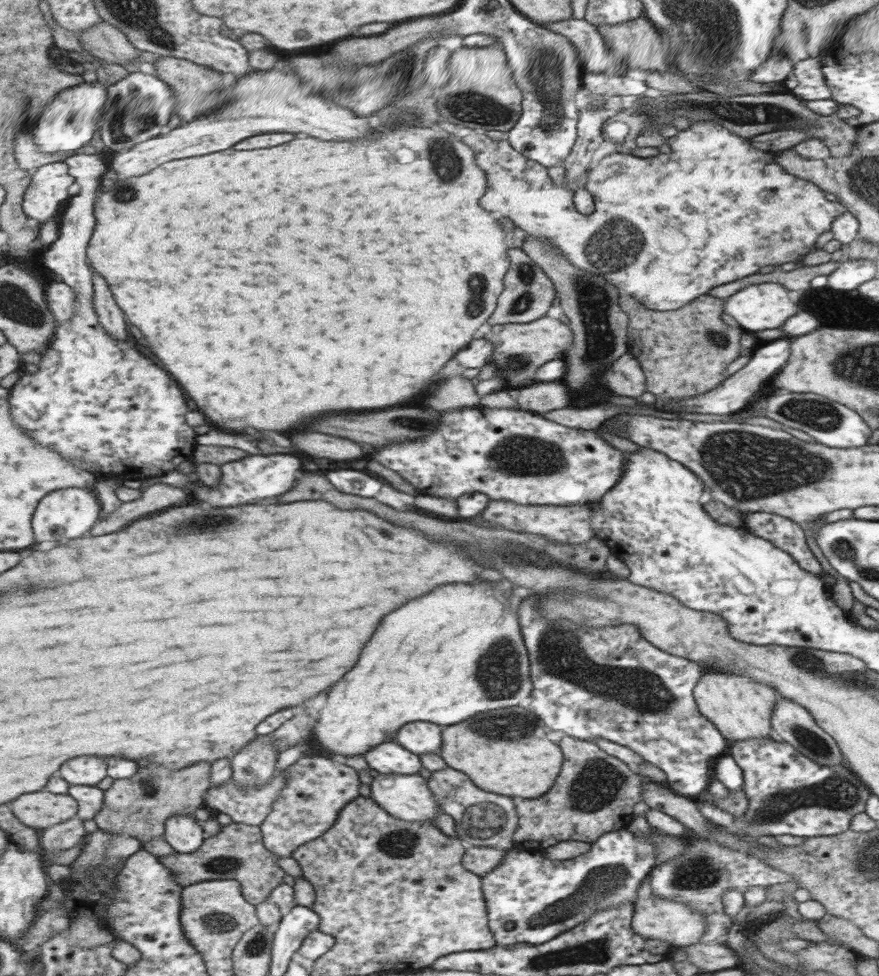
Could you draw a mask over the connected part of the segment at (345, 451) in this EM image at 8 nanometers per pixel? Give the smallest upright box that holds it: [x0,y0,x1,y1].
[294,432,374,460]

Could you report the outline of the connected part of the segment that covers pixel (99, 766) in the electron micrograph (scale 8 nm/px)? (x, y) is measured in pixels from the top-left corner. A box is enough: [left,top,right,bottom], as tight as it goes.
[62,756,108,786]

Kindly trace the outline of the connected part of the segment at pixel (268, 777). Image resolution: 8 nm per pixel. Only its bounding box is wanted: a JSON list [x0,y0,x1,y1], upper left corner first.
[233,735,280,787]

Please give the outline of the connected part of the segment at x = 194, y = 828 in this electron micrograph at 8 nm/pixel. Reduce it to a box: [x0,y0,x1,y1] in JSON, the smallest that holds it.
[165,815,205,854]

